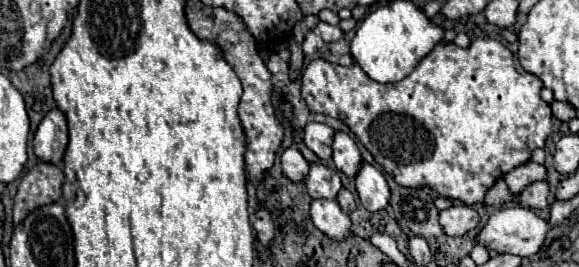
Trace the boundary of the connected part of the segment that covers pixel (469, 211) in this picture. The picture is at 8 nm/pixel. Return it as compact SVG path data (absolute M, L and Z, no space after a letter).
M454 205L446 211L440 211L440 225L446 235L464 235L470 229L476 229L480 215L468 205Z

